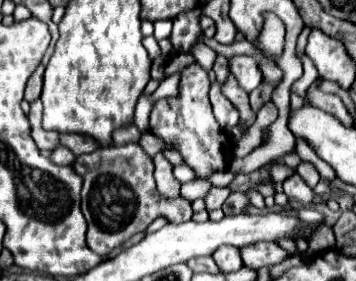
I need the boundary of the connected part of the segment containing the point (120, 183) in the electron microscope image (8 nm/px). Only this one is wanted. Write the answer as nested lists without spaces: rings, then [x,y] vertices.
[[[124,144],[124,146],[116,146],[116,148],[98,148],[92,154],[82,154],[72,162],[72,168],[82,176],[82,214],[88,222],[88,246],[92,250],[96,250],[96,254],[116,254],[122,244],[126,240],[130,240],[134,234],[144,232],[158,216],[166,214],[170,218],[170,222],[180,224],[180,222],[188,222],[192,218],[192,206],[190,202],[176,198],[176,200],[166,200],[164,196],[160,196],[160,192],[156,190],[156,182],[154,182],[154,162],[152,158],[140,148],[140,144]]]

